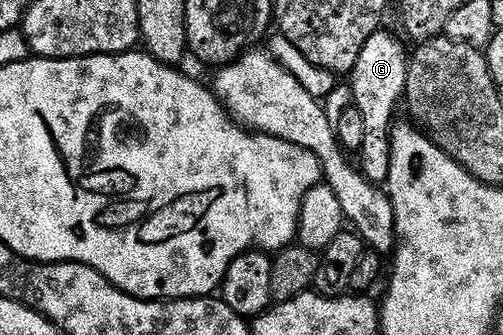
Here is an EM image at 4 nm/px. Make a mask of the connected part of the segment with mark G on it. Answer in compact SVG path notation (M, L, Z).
M385 29L379 30L368 38L367 44L363 45L363 50L359 53L359 58L349 75L351 95L353 97L351 101L364 121L363 145L357 155L357 158L361 161L361 163L359 162L359 170L364 178L374 185L383 185L388 182L391 128L395 119L393 113L397 101L399 103L404 96L409 60L408 52L406 51L405 53L402 43L387 33L387 31Z

